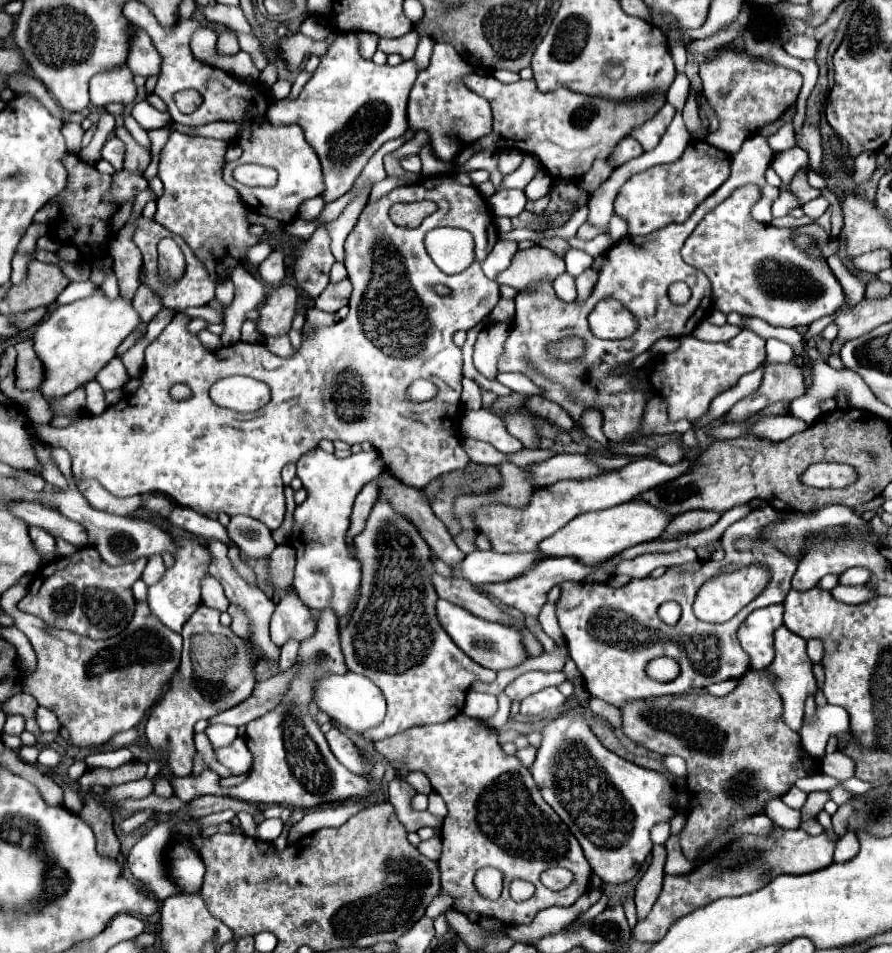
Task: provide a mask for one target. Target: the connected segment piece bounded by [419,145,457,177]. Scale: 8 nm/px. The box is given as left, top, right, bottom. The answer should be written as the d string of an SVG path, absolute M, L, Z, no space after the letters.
M423 145L419 151L419 157L423 161L423 175L445 175L445 173L457 173L457 167L453 163L441 163L439 159L433 159L433 151L429 151L429 145Z

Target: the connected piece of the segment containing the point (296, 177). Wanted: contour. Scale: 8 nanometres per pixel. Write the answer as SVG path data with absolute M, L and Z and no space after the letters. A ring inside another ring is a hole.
M129 1L125 5L125 15L129 17L133 25L141 27L151 37L155 49L161 53L161 75L159 75L155 93L167 103L169 115L173 117L173 121L185 127L193 127L193 129L207 125L211 121L229 121L229 123L239 125L235 143L243 149L243 155L237 161L225 165L223 179L225 183L237 189L237 193L241 195L245 204L257 213L275 217L279 223L291 223L297 217L299 205L303 201L319 197L325 191L321 161L317 153L313 151L313 147L307 143L301 127L297 127L295 123L293 125L273 125L269 123L269 119L265 119L265 111L269 109L269 99L263 93L261 83L241 83L241 79L233 79L233 75L221 69L209 67L193 57L191 47L189 47L191 35L193 31L205 27L203 21L179 19L177 27L173 31L167 31L157 23L153 13L143 3L137 3L137 1ZM181 89L197 89L203 95L201 107L191 115L183 115L173 101L173 93ZM241 163L257 163L257 165L273 167L279 173L277 185L275 187L247 187L247 185L237 183L233 179L233 169Z

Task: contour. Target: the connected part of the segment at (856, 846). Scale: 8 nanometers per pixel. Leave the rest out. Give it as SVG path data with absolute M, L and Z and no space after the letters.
M848 831L840 837L836 843L833 860L836 863L844 863L851 860L860 850L860 844L853 831Z

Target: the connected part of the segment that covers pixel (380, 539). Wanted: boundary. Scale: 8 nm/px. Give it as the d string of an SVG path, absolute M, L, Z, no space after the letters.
M383 495L377 497L365 531L355 535L353 545L355 557L359 559L363 571L361 597L347 627L341 631L341 649L349 671L365 673L367 679L381 687L387 699L387 715L383 723L373 731L367 731L365 739L381 741L415 725L443 723L447 719L453 719L453 715L463 709L469 687L475 681L493 683L495 671L489 671L469 659L443 631L435 613L435 603L439 595L433 587L435 567L431 563L431 547L419 535L417 527L413 527L413 523L409 523L401 513L397 513Z

